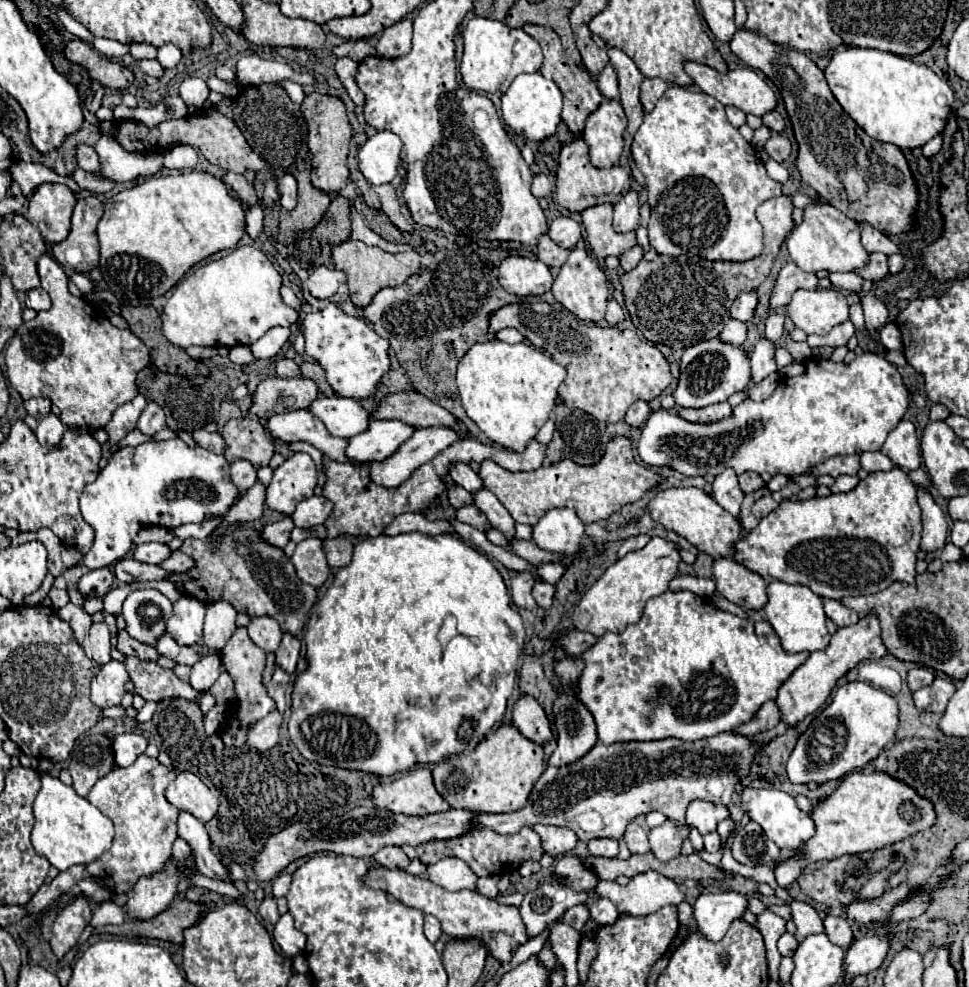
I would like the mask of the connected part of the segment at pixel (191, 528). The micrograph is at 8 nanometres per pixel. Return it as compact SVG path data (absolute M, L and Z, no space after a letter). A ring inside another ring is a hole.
M214 516L214 518L208 518L204 522L198 522L198 524L184 524L172 532L174 532L174 536L178 536L182 540L186 540L186 538L208 538L220 522L222 522L222 516Z

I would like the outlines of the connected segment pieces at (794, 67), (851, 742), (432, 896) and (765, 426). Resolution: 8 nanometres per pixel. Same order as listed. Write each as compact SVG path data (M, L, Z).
M744 28L736 30L732 36L730 50L750 68L762 70L778 86L794 126L794 136L800 144L796 166L802 180L812 186L820 198L836 206L848 218L868 222L888 236L908 232L914 226L912 214L918 204L918 190L900 148L880 142L880 152L870 152L870 138L866 148L862 134L860 138L856 136L856 122L830 92L824 72L804 52L774 44L766 36Z
M848 682L844 686L840 686L830 702L830 706L822 712L828 718L840 718L842 724L846 726L848 738L846 738L846 748L844 752L838 754L838 758L832 764L820 766L820 768L808 768L808 753L806 742L798 742L794 748L794 752L790 754L788 762L786 762L786 772L788 772L788 780L792 784L826 784L830 780L838 780L844 774L856 770L856 768L864 768L870 760L874 760L880 750L894 738L896 728L898 728L898 706L894 696L890 696L888 692L870 686L868 682Z
M370 866L366 876L362 878L362 882L368 888L378 888L384 890L388 894L392 894L396 900L400 900L406 906L418 908L424 914L432 914L440 920L442 930L450 936L450 938L472 938L472 936L480 936L484 940L484 944L488 946L490 954L500 960L502 964L508 964L512 954L516 952L516 948L520 944L524 944L528 940L526 936L526 928L522 924L520 912L516 906L504 906L498 904L492 898L482 896L476 890L458 890L458 892L448 892L442 886L420 878L420 876L412 876L406 870L398 870L398 868L382 868L382 866Z
M864 352L856 356L850 364L832 362L826 358L808 358L806 370L794 378L782 378L776 392L764 400L744 400L734 408L734 414L726 420L714 424L692 424L670 412L652 412L644 424L638 454L648 466L672 466L686 476L706 476L722 474L732 466L738 474L746 470L758 472L764 482L774 474L784 474L788 478L806 474L812 466L824 462L830 456L860 454L864 450L880 450L888 432L896 428L908 410L908 388L902 382L900 372L884 356Z

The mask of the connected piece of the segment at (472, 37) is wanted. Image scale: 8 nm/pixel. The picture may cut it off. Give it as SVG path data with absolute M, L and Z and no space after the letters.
M474 16L464 32L464 56L460 74L468 88L502 96L512 80L524 72L538 72L542 66L542 50L538 42L524 30L512 30L504 22Z

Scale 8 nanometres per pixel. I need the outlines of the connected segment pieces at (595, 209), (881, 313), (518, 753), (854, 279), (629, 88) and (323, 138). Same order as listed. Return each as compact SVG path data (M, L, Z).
M598 204L582 212L582 222L588 232L588 242L598 258L620 256L636 246L636 234L618 234L612 228L612 204Z
M868 294L860 300L862 308L864 308L864 316L866 316L866 328L868 330L878 330L880 326L886 324L888 318L888 308L882 300L878 300L876 296Z
M510 724L500 726L496 732L488 732L486 738L476 746L476 750L446 758L432 768L436 790L452 808L466 808L472 812L492 814L514 812L522 808L542 772L542 746L524 738Z
M844 272L844 274L830 274L830 282L836 290L848 290L848 292L860 292L864 278L856 272Z
M608 48L610 64L614 66L620 82L621 105L627 117L627 128L625 136L632 139L643 122L644 111L640 102L640 84L644 76L636 68L634 60L628 58L624 52L614 52Z
M312 92L304 98L300 110L302 110L306 124L308 124L308 150L310 150L310 158L312 158L312 184L322 192L338 194L348 182L346 158L348 158L348 144L352 138L352 130L348 124L346 108L344 108L342 100L338 100L334 96Z

